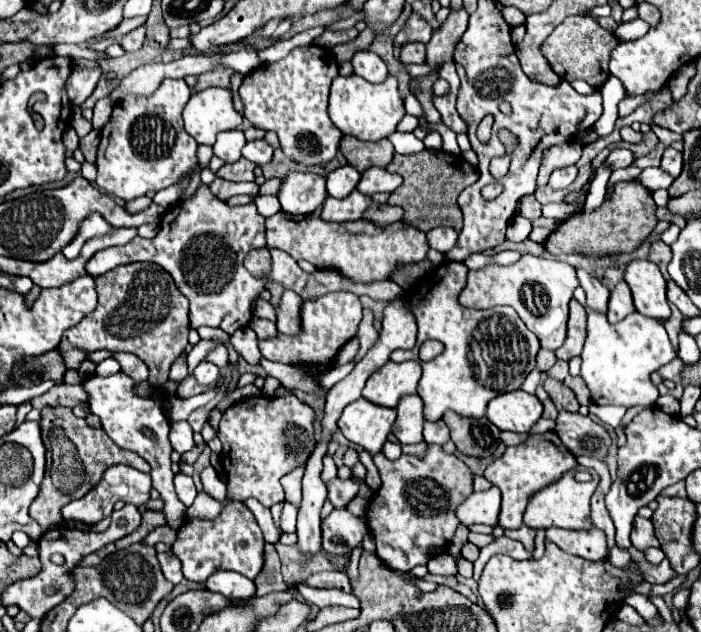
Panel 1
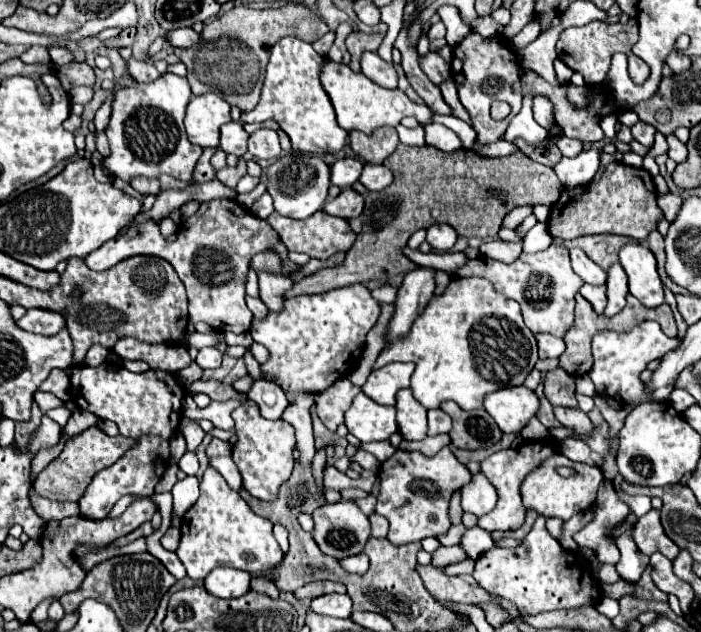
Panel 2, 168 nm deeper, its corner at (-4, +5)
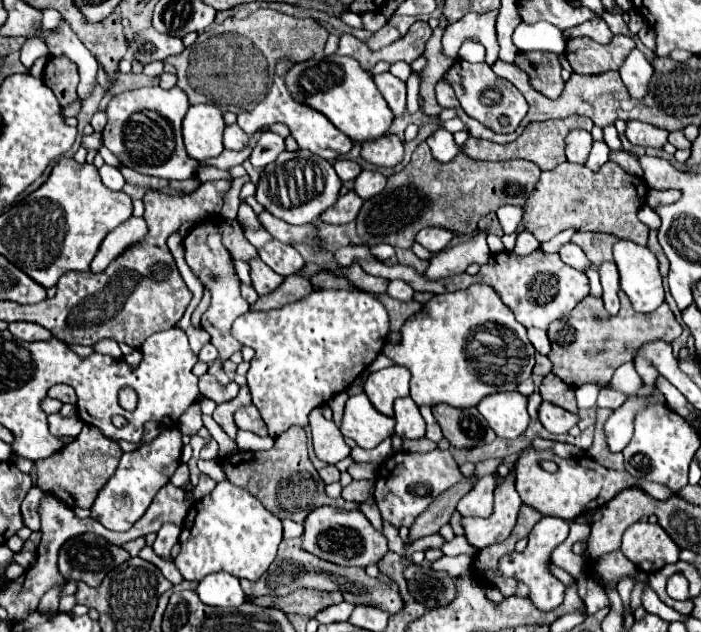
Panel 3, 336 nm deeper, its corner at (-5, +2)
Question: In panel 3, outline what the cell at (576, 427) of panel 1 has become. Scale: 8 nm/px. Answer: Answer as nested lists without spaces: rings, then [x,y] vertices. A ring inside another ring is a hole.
[[[543,402],[541,408],[539,408],[539,420],[553,434],[567,434],[579,422],[579,416],[563,410],[555,404]]]

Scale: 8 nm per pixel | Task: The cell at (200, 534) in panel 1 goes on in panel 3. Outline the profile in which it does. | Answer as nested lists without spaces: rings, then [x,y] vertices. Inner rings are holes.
[[[219,482],[211,494],[197,500],[183,522],[181,552],[175,564],[185,580],[203,580],[211,572],[229,572],[237,578],[257,580],[275,560],[281,542],[281,520],[269,514],[263,504],[247,490],[231,482]]]

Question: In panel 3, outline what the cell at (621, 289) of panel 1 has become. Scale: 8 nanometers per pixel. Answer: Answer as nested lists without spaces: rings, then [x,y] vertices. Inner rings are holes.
[[[605,262],[599,266],[601,286],[603,286],[603,302],[605,310],[615,316],[619,312],[619,270],[615,262]]]

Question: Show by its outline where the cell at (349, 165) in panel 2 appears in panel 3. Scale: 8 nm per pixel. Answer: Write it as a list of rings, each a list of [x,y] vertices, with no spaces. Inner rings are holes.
[[[337,160],[333,166],[335,166],[337,176],[339,176],[343,182],[355,180],[355,178],[359,176],[359,172],[361,172],[361,166],[359,166],[357,162],[351,162],[351,160]]]

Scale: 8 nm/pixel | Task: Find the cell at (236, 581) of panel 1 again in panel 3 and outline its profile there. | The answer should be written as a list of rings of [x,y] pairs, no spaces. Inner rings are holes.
[[[215,572],[205,576],[199,586],[197,594],[201,602],[207,606],[241,606],[245,602],[243,588],[239,584],[239,578],[227,574],[227,572]]]

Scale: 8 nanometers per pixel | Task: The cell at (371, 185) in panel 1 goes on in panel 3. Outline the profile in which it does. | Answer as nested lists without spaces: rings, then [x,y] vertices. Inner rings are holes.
[[[363,170],[355,178],[355,192],[363,200],[367,200],[367,198],[373,198],[375,194],[379,194],[385,188],[385,182],[387,182],[387,178],[381,172],[377,172],[377,170]]]

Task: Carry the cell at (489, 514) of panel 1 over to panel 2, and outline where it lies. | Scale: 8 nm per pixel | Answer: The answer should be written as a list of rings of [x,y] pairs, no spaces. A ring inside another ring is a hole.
[[[480,471],[472,477],[468,485],[462,487],[462,509],[466,513],[474,513],[476,517],[482,517],[494,509],[494,503],[498,501],[498,493],[486,479],[486,475]]]

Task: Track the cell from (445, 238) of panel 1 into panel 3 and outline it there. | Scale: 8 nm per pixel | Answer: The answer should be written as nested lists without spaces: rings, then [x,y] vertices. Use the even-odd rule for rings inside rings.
[[[423,228],[419,234],[417,234],[417,242],[421,246],[425,246],[429,252],[437,254],[441,250],[445,250],[449,246],[453,238],[453,232],[445,230],[445,228]]]

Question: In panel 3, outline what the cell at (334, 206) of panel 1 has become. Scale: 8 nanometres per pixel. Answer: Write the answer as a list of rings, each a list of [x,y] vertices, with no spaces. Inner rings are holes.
[[[347,192],[341,196],[331,208],[327,208],[319,218],[327,224],[349,224],[357,218],[363,200],[355,192]]]

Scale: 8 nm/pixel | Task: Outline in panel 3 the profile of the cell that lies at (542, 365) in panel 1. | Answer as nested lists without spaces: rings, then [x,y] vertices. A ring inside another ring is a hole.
[[[529,328],[527,332],[529,332],[531,344],[535,346],[535,350],[537,350],[539,354],[549,354],[549,352],[551,352],[551,342],[549,342],[549,338],[547,338],[547,332],[543,332],[543,330],[539,330],[539,328]]]

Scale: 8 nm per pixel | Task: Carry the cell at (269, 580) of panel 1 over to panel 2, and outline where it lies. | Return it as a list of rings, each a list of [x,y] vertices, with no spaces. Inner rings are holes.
[[[256,577],[256,579],[252,579],[250,581],[250,589],[252,591],[256,591],[256,593],[264,593],[264,595],[268,595],[268,597],[272,597],[272,599],[278,599],[278,589],[274,587],[274,583],[270,581],[270,579],[266,579],[266,577]]]

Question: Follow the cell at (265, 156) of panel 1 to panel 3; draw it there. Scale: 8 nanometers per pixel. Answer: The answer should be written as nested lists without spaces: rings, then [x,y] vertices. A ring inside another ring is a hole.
[[[263,132],[259,142],[255,144],[253,152],[251,152],[251,164],[253,166],[267,166],[271,162],[275,162],[275,158],[285,150],[283,146],[283,138],[279,134],[273,134],[273,132]]]

